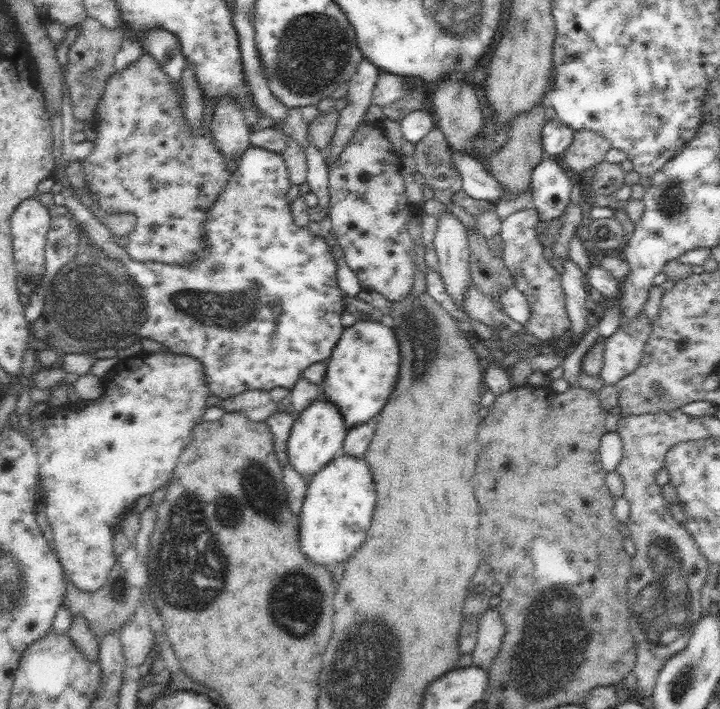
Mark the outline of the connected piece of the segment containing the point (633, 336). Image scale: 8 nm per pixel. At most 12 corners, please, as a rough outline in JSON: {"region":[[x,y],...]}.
{"region":[[642,311],[607,338],[602,380],[615,385],[644,355],[653,323]]}

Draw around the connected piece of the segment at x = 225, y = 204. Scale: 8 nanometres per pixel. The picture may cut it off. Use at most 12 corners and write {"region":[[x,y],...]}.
{"region":[[250,146],[189,266],[123,262],[213,401],[291,391],[347,295]]}

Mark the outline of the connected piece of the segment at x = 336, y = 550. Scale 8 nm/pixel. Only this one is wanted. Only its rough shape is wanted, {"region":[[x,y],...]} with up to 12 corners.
{"region":[[338,452],[308,481],[300,550],[316,565],[362,546],[376,504],[363,458]]}

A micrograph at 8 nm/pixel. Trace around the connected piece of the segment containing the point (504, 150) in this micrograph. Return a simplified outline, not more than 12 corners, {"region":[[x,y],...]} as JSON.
{"region":[[546,100],[510,122],[509,139],[485,161],[502,200],[531,185],[546,156]]}

